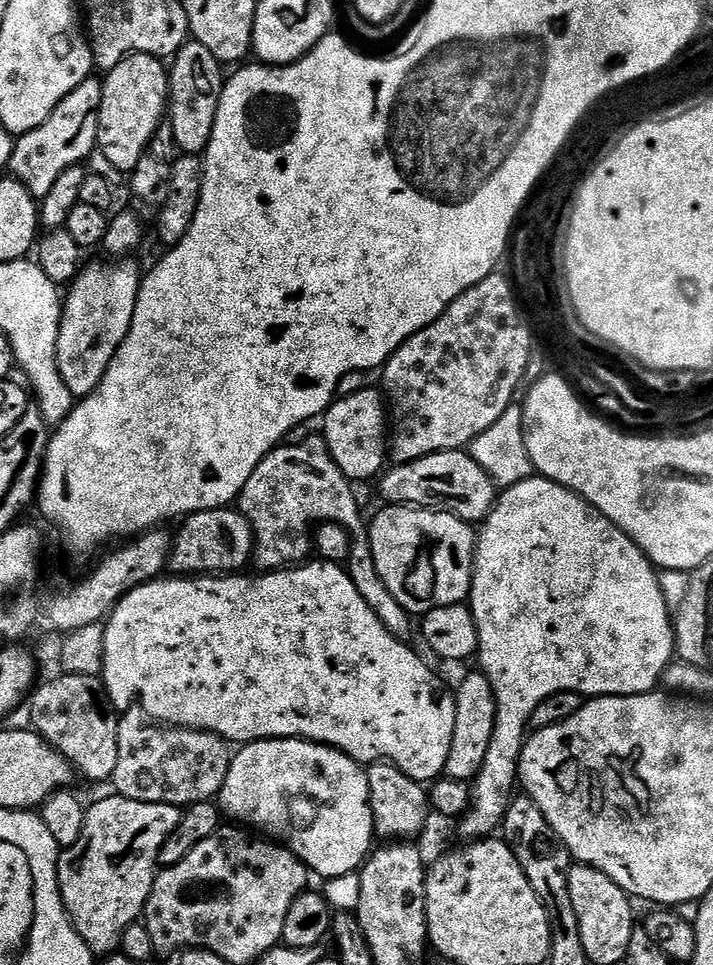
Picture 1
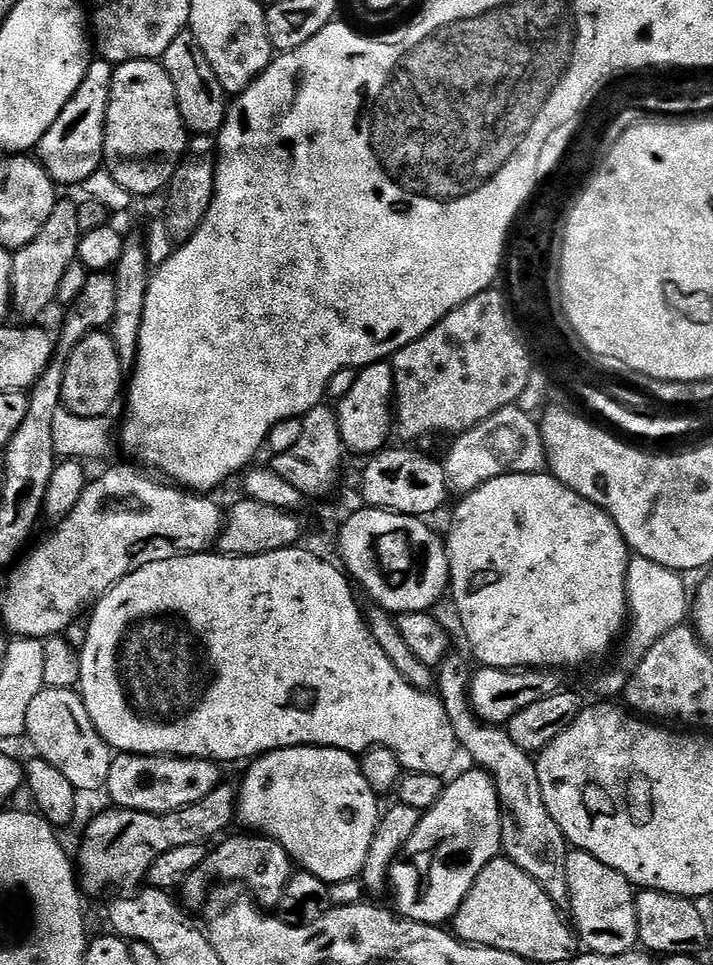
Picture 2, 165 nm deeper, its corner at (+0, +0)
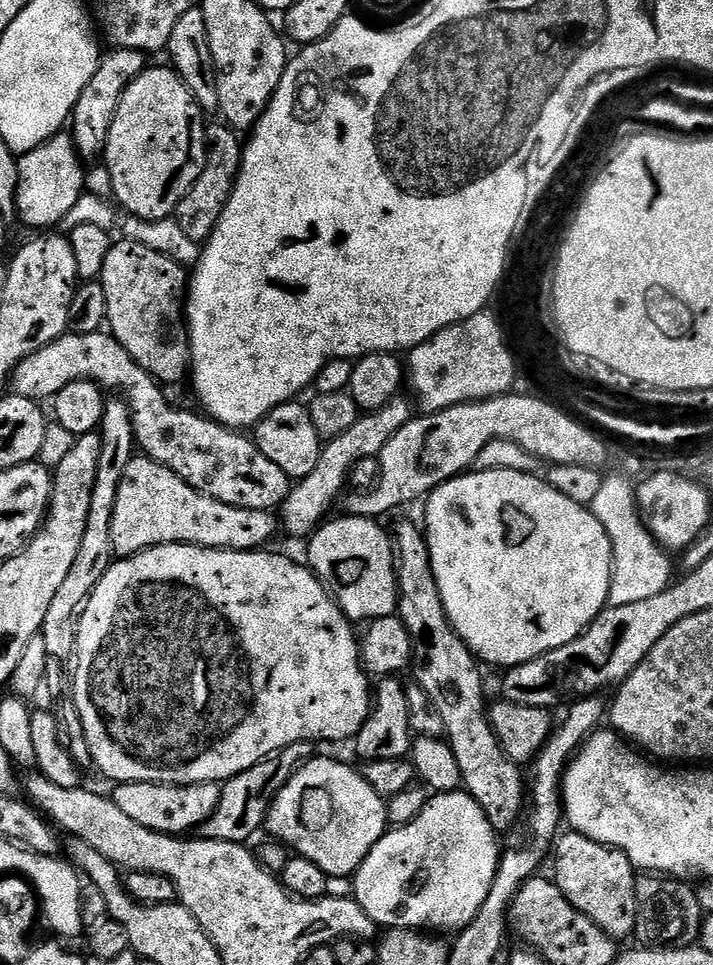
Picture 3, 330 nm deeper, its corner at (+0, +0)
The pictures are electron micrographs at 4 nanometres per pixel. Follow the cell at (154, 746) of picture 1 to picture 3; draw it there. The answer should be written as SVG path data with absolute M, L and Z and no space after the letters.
M130 782L116 784L110 799L134 822L146 826L146 830L161 832L167 836L184 836L199 829L207 822L218 806L220 784L155 784L154 782Z

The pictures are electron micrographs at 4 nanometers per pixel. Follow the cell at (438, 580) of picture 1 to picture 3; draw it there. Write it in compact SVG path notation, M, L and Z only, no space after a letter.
M341 515L341 520L329 519L312 533L308 544L307 567L316 573L325 588L336 599L336 605L353 622L371 622L378 618L393 615L396 610L396 556L392 552L392 537L379 528L376 520L367 520L361 516Z

